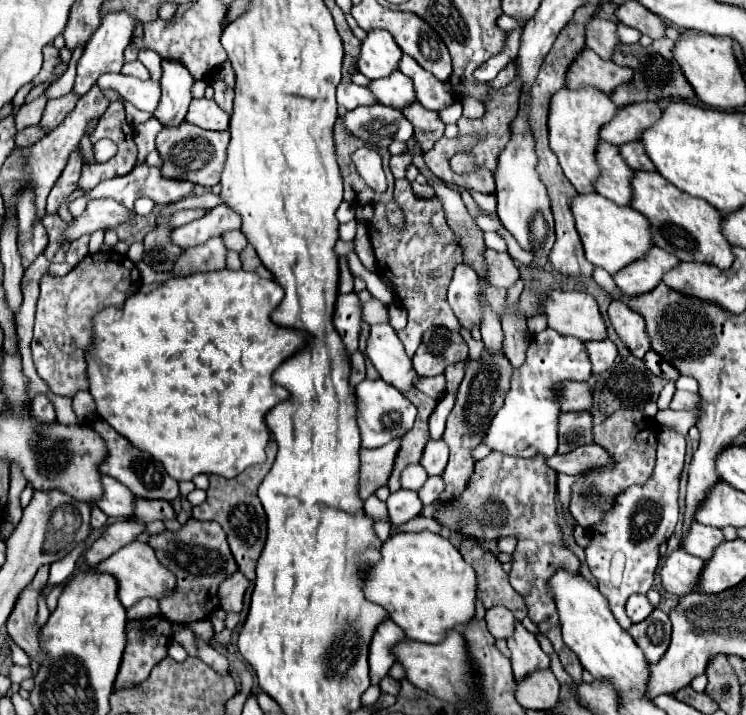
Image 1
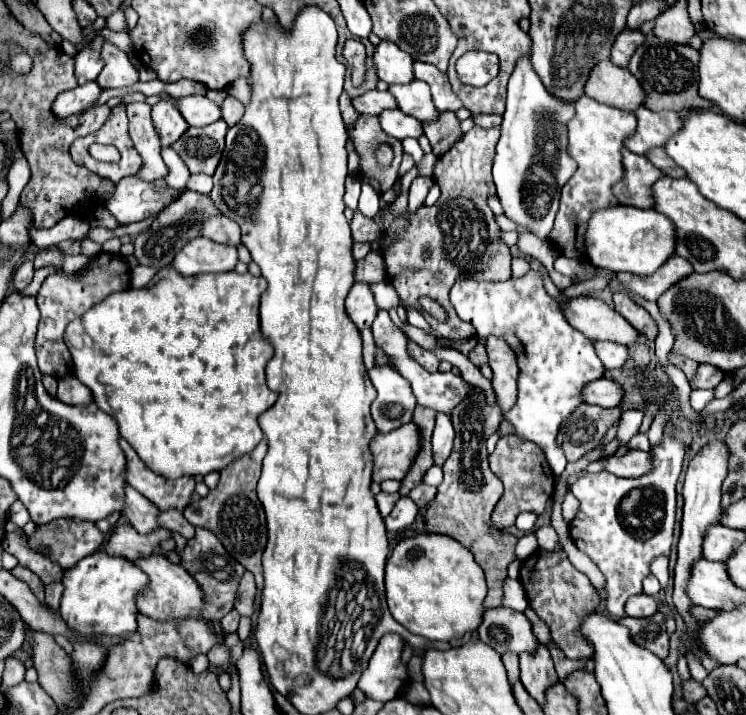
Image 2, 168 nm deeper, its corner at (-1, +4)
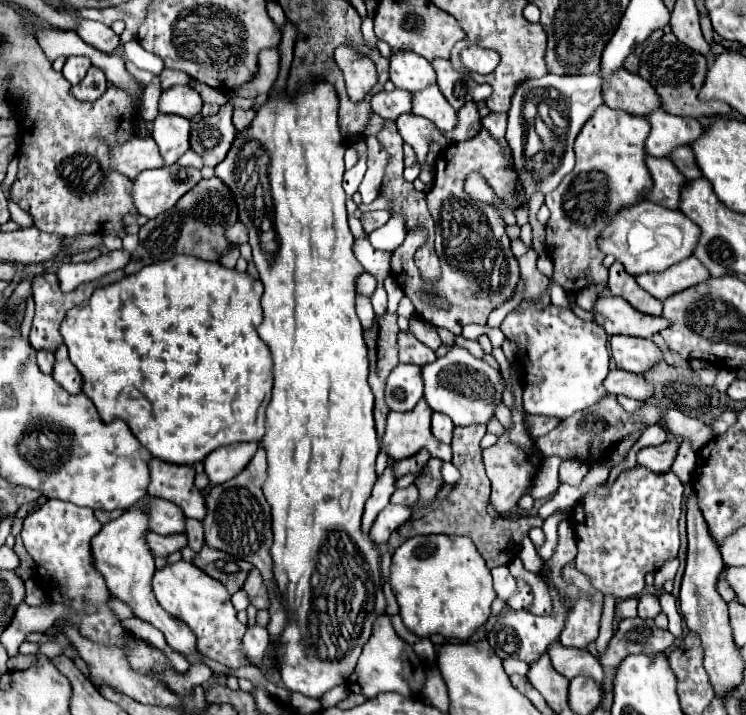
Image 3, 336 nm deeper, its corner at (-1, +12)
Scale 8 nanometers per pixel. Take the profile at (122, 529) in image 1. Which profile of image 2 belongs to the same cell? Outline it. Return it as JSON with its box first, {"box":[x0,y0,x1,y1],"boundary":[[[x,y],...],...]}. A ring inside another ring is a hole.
{"box":[104,524,172,560],"boundary":[[[120,524],[114,528],[114,534],[104,548],[110,554],[118,554],[128,560],[138,560],[138,558],[152,556],[154,548],[168,538],[172,538],[172,532],[164,528],[152,534],[138,534],[130,524]]]}

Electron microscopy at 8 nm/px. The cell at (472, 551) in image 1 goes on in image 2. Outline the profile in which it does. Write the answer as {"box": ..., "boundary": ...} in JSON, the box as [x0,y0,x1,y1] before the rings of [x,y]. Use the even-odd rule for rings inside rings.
{"box":[424,388,518,610],"boundary":[[[476,388],[476,392],[472,392],[464,402],[456,406],[456,410],[452,412],[452,424],[456,430],[454,450],[442,466],[444,482],[438,486],[438,494],[424,516],[426,530],[430,534],[444,534],[458,540],[474,554],[476,562],[482,566],[488,582],[488,596],[484,600],[486,610],[496,608],[502,602],[502,584],[506,580],[506,568],[512,560],[516,560],[514,548],[518,544],[518,538],[514,534],[494,528],[490,520],[492,510],[502,496],[502,482],[488,468],[486,440],[498,430],[500,422],[502,414],[498,404],[488,406],[480,388]]]}

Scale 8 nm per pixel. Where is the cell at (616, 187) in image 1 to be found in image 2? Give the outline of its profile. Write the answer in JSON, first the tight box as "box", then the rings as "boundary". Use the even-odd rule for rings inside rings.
{"box":[614,150,664,208],"boundary":[[[622,150],[624,156],[624,168],[626,176],[622,182],[614,186],[614,194],[620,200],[620,204],[636,206],[636,208],[654,208],[654,196],[652,196],[652,184],[660,178],[664,178],[664,172],[660,172],[646,156],[638,156]]]}

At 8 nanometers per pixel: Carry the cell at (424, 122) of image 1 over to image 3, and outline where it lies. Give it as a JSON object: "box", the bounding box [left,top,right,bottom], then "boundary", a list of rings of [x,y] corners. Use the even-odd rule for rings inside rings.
{"box":[444,102,482,142],"boundary":[[[474,102],[464,104],[458,110],[458,122],[454,126],[454,130],[444,132],[444,138],[448,142],[462,142],[462,140],[470,140],[478,134],[478,130],[482,128],[480,124],[480,116],[478,116],[478,108]]]}

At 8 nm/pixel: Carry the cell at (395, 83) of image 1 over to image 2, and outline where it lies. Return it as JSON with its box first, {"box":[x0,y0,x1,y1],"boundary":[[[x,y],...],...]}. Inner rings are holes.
{"box":[390,80,438,122],"boundary":[[[414,80],[412,84],[396,84],[396,86],[390,86],[390,94],[398,100],[398,108],[404,114],[410,114],[420,122],[438,120],[438,110],[432,102],[430,88],[426,82]]]}

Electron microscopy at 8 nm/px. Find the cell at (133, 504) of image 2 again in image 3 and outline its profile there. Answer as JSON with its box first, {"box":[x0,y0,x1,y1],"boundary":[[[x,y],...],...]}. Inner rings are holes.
{"box":[146,498,184,534],"boundary":[[[146,498],[146,514],[148,514],[148,526],[156,534],[172,534],[172,532],[184,532],[184,514],[176,504],[164,500],[164,498]]]}

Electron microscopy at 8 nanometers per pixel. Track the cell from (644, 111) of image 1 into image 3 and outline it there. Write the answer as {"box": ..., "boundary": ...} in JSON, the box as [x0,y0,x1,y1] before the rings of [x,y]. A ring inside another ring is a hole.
{"box":[644,108,702,156],"boundary":[[[660,108],[648,114],[648,122],[652,130],[644,142],[644,148],[650,156],[668,156],[672,148],[688,144],[688,140],[696,140],[702,132],[702,124],[696,118],[674,116]]]}

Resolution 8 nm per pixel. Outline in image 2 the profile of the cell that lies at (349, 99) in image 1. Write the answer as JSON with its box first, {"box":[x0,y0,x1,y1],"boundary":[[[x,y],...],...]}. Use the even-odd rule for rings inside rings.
{"box":[352,90,398,116],"boundary":[[[370,90],[370,92],[354,98],[352,104],[360,114],[372,114],[372,116],[378,116],[384,110],[398,108],[396,98],[392,98],[390,92],[380,92],[380,90]]]}

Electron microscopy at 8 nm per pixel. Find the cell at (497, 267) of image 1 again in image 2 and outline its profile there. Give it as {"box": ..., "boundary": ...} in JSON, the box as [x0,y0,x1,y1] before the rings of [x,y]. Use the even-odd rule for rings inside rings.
{"box":[384,126,512,340],"boundary":[[[474,126],[466,132],[446,154],[436,160],[434,178],[440,186],[440,198],[434,206],[420,206],[412,216],[410,226],[404,226],[404,216],[400,216],[388,232],[398,234],[400,240],[384,250],[386,274],[400,298],[406,306],[418,308],[416,300],[420,296],[436,298],[446,310],[448,320],[438,322],[430,314],[424,318],[430,326],[450,338],[450,340],[466,340],[476,334],[472,324],[460,320],[450,304],[450,288],[460,278],[472,280],[488,280],[488,282],[504,282],[512,278],[510,272],[510,248],[502,242],[502,230],[496,224],[494,212],[490,210],[486,198],[496,196],[496,186],[492,180],[492,162],[496,154],[496,144],[500,138],[500,128],[480,128]],[[424,246],[428,246],[430,254],[424,258]]]}

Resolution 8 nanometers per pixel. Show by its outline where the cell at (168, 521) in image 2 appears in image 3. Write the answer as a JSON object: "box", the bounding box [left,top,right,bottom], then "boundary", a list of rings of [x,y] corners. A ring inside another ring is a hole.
{"box":[186,518,204,552],"boundary":[[[186,518],[186,538],[188,538],[188,546],[198,552],[204,544],[204,530],[202,530],[202,524],[200,520],[194,520],[194,518]]]}

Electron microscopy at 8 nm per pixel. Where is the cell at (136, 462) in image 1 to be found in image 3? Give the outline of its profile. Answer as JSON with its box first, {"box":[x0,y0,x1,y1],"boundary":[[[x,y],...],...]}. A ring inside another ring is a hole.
{"box":[148,458,204,520],"boundary":[[[156,458],[148,462],[150,484],[148,494],[166,498],[174,502],[188,518],[202,520],[204,518],[204,496],[194,488],[194,468],[192,466],[176,466]]]}

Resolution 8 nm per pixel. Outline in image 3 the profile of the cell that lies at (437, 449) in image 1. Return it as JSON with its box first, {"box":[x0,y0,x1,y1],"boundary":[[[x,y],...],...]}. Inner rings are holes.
{"box":[432,412,454,444],"boundary":[[[434,412],[432,414],[432,434],[444,442],[444,444],[450,444],[452,440],[452,434],[454,434],[454,424],[448,416],[444,416],[442,412]]]}

